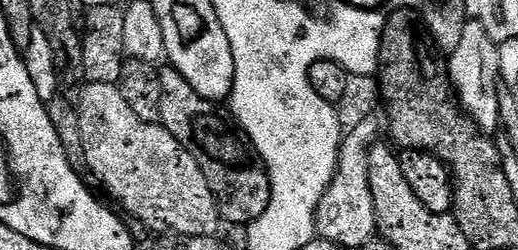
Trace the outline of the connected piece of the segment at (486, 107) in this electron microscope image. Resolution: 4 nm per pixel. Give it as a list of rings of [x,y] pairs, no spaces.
[[[469,20],[462,32],[462,40],[452,54],[447,55],[448,75],[452,81],[452,89],[456,91],[456,101],[461,110],[478,124],[482,133],[495,135],[495,130],[501,129],[500,124],[500,96],[502,83],[498,66],[498,52],[500,47],[494,40],[490,40],[490,32],[482,28],[482,24]]]

